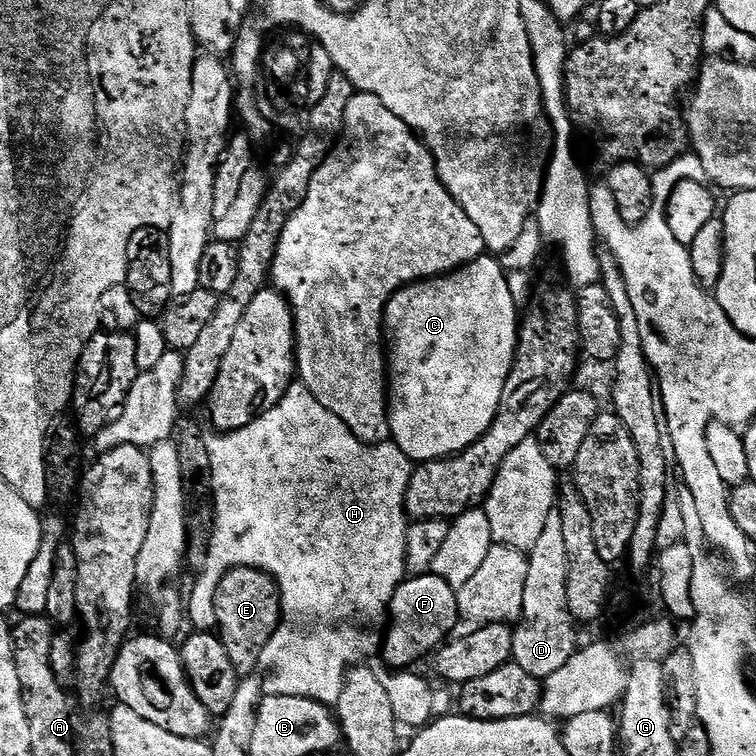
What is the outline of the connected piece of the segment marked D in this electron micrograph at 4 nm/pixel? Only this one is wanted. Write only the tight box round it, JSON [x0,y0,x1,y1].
[512,511,577,682]

